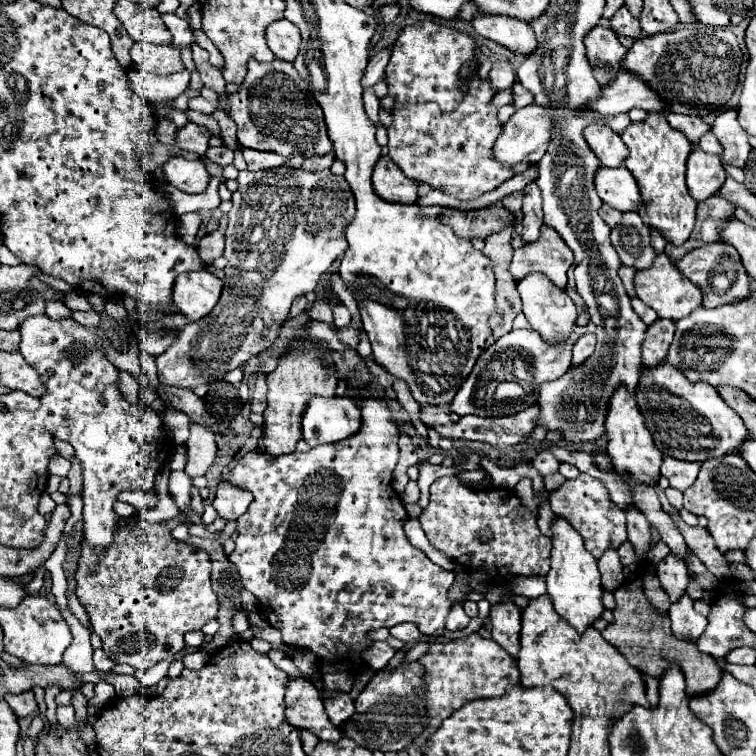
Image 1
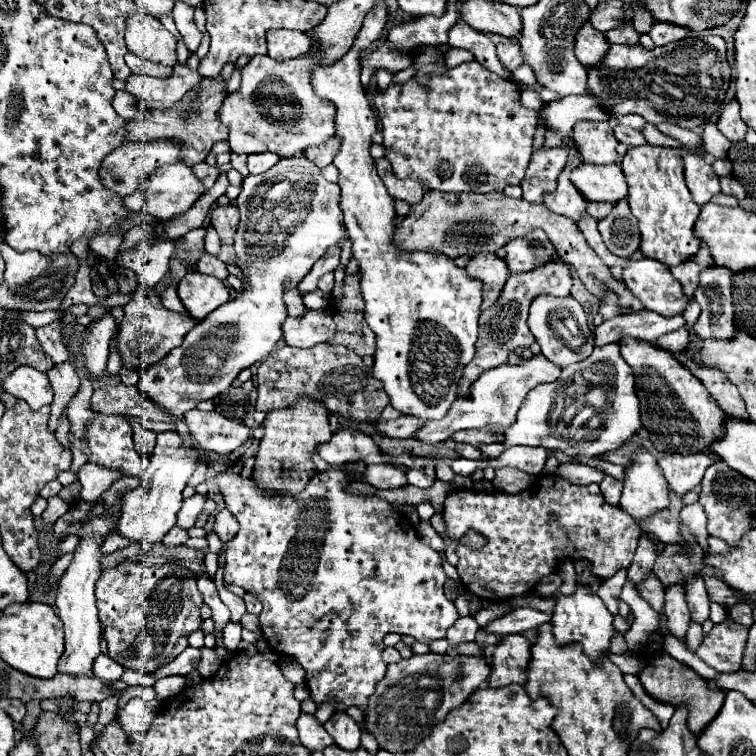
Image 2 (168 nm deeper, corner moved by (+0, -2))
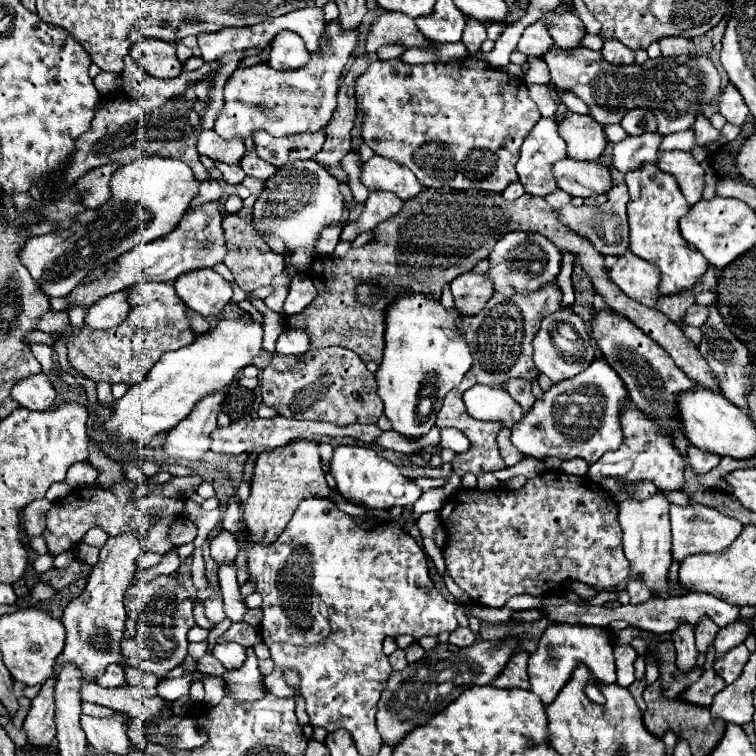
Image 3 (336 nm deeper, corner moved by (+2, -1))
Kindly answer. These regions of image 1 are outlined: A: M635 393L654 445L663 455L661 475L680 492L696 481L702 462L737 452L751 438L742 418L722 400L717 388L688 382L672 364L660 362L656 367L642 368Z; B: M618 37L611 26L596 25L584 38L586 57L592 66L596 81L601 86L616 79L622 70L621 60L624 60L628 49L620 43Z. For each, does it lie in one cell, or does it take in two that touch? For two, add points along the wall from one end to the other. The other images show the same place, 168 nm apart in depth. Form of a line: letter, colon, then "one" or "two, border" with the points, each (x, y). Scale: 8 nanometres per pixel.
A: two, border (663, 456), (669, 455), (683, 460), (696, 461), (700, 464)
B: one

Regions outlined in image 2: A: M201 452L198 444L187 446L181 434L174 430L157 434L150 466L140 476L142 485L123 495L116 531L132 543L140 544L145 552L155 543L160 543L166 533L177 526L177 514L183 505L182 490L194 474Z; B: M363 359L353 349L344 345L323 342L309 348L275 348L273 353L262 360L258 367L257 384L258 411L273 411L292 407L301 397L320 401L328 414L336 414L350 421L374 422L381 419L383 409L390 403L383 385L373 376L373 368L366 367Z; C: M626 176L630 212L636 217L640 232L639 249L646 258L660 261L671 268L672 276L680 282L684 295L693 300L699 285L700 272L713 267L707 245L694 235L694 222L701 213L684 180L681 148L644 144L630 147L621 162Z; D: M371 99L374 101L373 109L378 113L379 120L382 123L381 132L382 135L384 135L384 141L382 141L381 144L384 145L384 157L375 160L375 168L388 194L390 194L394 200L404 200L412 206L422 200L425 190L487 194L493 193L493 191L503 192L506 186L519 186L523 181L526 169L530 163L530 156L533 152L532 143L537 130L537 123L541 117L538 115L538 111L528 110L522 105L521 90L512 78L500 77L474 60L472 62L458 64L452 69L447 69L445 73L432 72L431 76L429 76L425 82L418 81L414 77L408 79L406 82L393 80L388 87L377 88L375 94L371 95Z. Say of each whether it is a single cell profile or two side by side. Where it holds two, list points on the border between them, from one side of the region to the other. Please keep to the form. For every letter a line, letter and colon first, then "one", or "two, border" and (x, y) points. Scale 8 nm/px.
A: one
B: one
C: two, border (701, 244), (692, 258), (671, 268)
D: two, border (384, 157), (391, 166), (391, 170), (398, 177), (411, 178), (418, 181), (424, 190)

